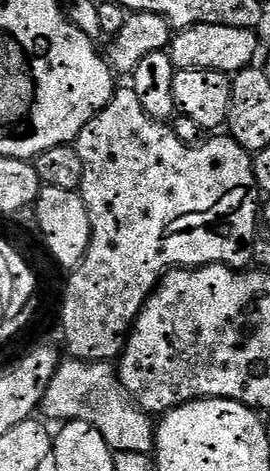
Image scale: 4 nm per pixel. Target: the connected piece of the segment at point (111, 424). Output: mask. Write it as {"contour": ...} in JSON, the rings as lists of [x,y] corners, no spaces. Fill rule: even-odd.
{"contour":[[[71,357],[64,360],[55,367],[43,389],[40,414],[43,419],[48,418],[51,433],[59,433],[61,424],[68,421],[82,420],[100,432],[114,452],[123,447],[143,449],[152,436],[151,429],[146,429],[148,418],[144,410],[131,400],[123,379],[118,376],[116,364],[112,360],[86,362]]]}

